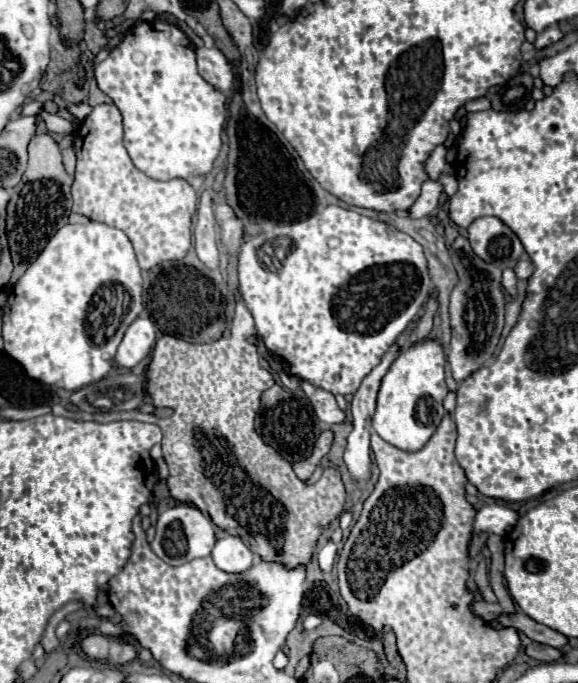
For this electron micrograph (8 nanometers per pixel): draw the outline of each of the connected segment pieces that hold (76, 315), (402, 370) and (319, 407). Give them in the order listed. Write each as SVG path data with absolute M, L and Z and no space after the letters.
M97 221L85 225L67 223L27 267L3 307L5 351L23 365L31 379L46 386L77 391L101 381L113 369L113 355L117 353L123 333L141 309L141 267L135 259L129 237L119 229Z
M425 339L399 351L389 373L381 381L373 429L389 445L403 451L419 451L441 423L445 409L443 399L449 393L445 385L445 353L437 341Z
M301 381L301 387L305 391L305 395L309 397L309 401L313 403L313 409L317 413L317 417L327 423L327 425L335 425L335 423L343 423L345 421L345 411L341 411L335 403L335 395L329 391L321 391L321 387L309 383L309 381Z

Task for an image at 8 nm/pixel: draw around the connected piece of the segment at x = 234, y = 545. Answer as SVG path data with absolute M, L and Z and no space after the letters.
M221 537L211 553L215 565L219 569L223 569L225 573L241 573L247 571L249 567L253 567L253 553L249 551L249 547L239 539L239 537Z

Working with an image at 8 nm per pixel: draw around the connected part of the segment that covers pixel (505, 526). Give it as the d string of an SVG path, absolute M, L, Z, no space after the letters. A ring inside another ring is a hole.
M491 503L491 505L485 505L477 513L473 531L475 533L487 531L487 533L495 533L495 535L507 535L517 525L517 519L519 519L519 513L515 509L511 509L509 505Z

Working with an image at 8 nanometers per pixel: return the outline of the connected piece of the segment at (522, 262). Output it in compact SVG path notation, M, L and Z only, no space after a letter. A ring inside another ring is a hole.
M527 257L519 259L517 265L515 265L515 275L517 275L519 279L529 279L529 277L533 275L533 263L531 263Z

